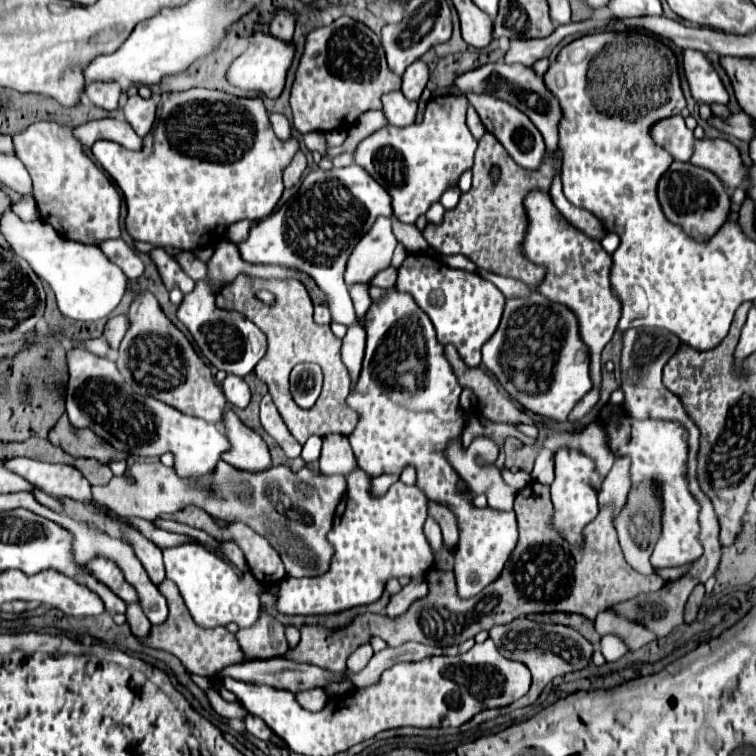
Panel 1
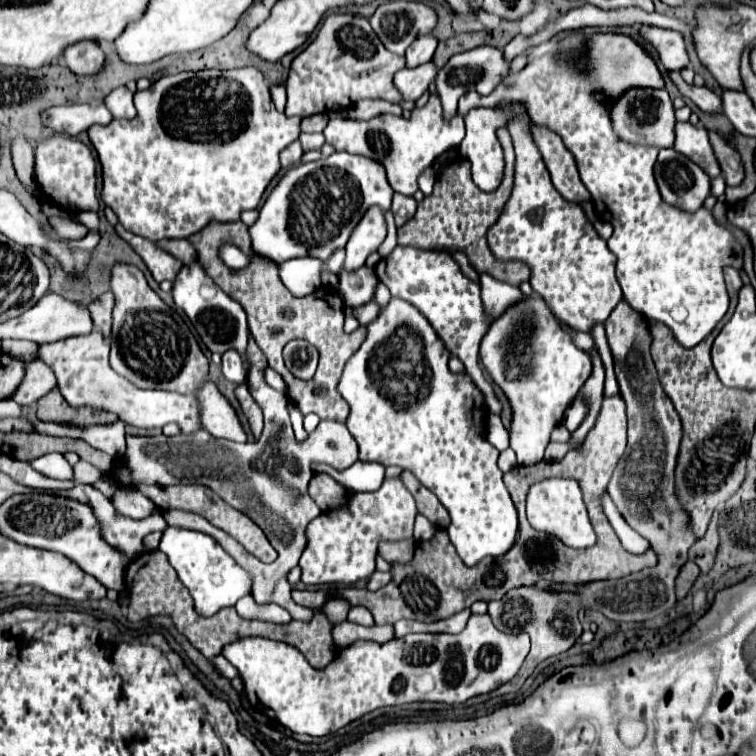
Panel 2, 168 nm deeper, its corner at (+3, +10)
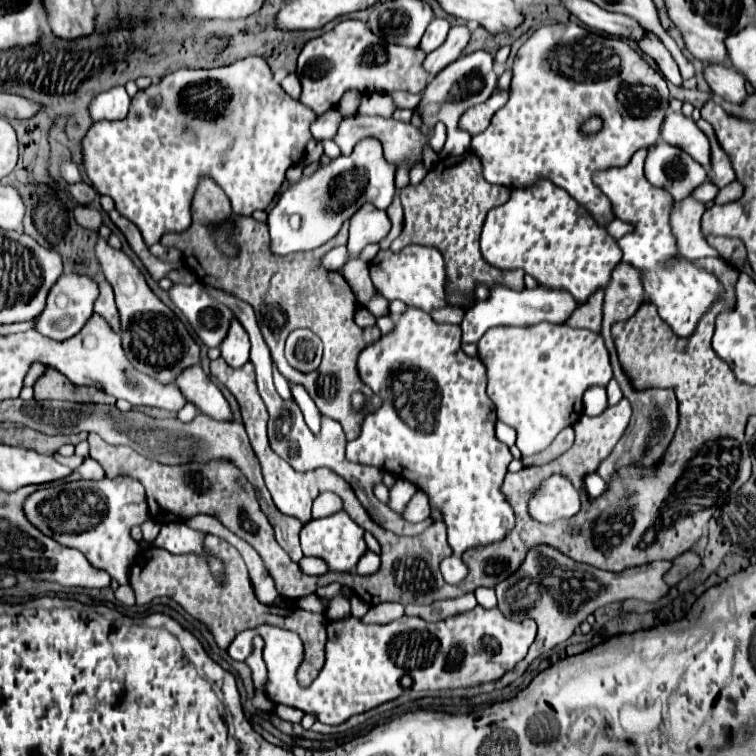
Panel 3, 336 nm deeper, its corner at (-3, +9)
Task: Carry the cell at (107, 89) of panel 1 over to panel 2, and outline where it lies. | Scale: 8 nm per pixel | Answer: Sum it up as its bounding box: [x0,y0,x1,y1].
[64,41,104,77]

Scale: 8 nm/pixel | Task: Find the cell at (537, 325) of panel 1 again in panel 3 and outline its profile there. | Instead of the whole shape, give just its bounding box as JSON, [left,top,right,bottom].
[478,322,612,456]

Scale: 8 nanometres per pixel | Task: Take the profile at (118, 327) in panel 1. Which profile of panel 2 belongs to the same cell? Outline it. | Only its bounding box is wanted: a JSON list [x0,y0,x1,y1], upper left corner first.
[90,293,114,337]

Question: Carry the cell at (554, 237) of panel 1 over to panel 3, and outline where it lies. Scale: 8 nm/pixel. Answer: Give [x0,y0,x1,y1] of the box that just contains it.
[480,180,622,304]

